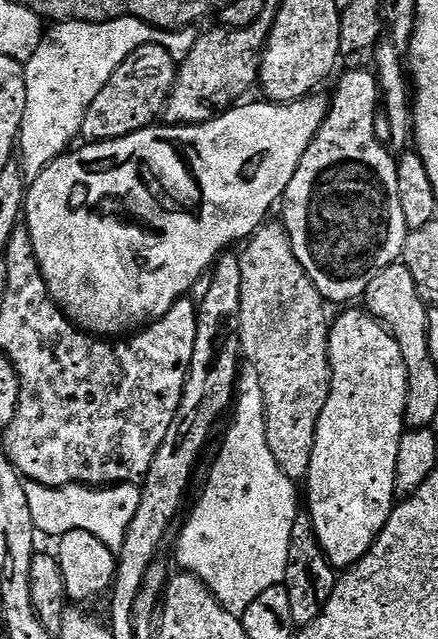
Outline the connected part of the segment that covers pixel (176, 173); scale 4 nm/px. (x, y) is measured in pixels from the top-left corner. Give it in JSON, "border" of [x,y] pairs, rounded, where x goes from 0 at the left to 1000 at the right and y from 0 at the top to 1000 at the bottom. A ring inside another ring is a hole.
{"border":[[[715,144],[703,149],[701,153],[685,153],[678,160],[614,160],[610,156],[591,156],[594,160],[566,160],[559,158],[555,163],[539,163],[532,172],[527,169],[514,171],[509,175],[495,177],[491,182],[477,185],[473,191],[457,191],[447,196],[429,197],[393,197],[381,194],[349,194],[331,200],[331,203],[317,203],[304,210],[292,210],[283,216],[253,216],[249,222],[215,222],[208,225],[185,227],[185,235],[174,235],[176,232],[158,233],[153,238],[137,243],[119,252],[116,257],[98,266],[96,271],[84,279],[71,280],[68,290],[62,293],[55,307],[55,327],[50,330],[53,346],[59,349],[59,358],[68,376],[73,377],[73,388],[78,391],[78,401],[82,402],[82,412],[91,416],[91,424],[96,432],[105,438],[105,451],[110,452],[110,462],[119,466],[119,471],[135,479],[139,488],[146,490],[148,498],[162,501],[180,515],[199,520],[210,526],[292,526],[304,520],[331,512],[340,504],[379,495],[379,488],[388,488],[388,482],[397,474],[409,469],[409,466],[432,465],[441,457],[438,452],[459,441],[461,437],[482,424],[484,418],[493,415],[493,405],[502,402],[505,397],[514,396],[537,379],[555,380],[559,376],[573,374],[578,366],[605,351],[612,332],[619,329],[621,321],[637,318],[646,311],[653,294],[662,288],[662,282],[671,282],[671,269],[680,269],[680,257],[689,257],[689,244],[699,244],[699,232],[708,232],[708,225],[717,219],[717,213],[735,200],[735,194],[744,188],[749,180],[749,167],[753,164],[751,155],[747,152],[737,153],[737,146]],[[438,304],[447,310],[457,310],[457,316],[438,316]]]}

